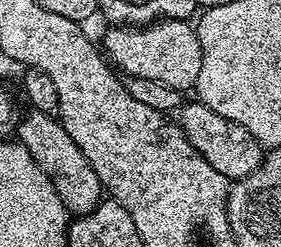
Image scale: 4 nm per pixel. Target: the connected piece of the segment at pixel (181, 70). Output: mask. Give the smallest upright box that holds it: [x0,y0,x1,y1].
[111,21,203,91]

